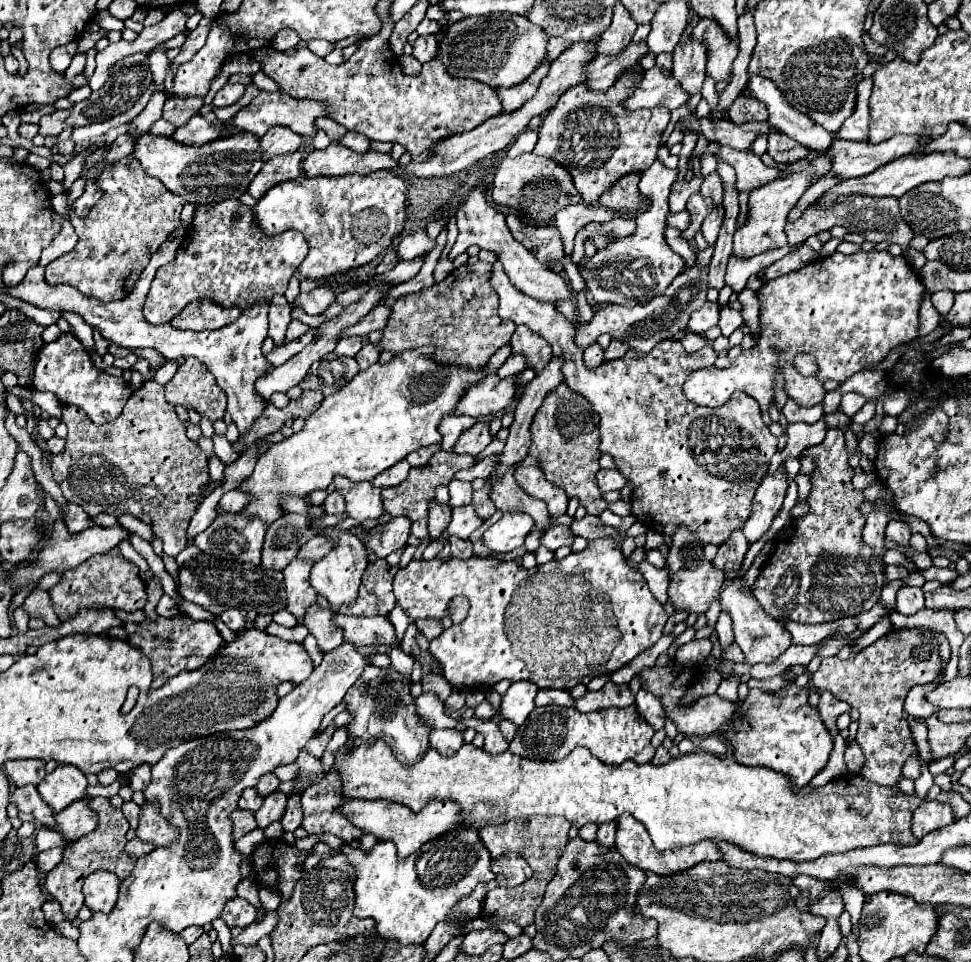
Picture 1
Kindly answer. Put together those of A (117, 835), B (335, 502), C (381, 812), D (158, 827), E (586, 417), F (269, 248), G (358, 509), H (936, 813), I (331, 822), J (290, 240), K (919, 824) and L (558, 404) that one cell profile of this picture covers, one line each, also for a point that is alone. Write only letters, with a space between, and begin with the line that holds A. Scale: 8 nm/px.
A
B
C
D
E L
F J
G
H K
I

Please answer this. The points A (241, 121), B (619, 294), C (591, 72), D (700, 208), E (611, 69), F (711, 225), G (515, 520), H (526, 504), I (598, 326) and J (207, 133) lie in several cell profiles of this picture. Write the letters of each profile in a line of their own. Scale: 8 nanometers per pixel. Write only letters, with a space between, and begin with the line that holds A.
A
B
C E
D
F
G
H
I
J

